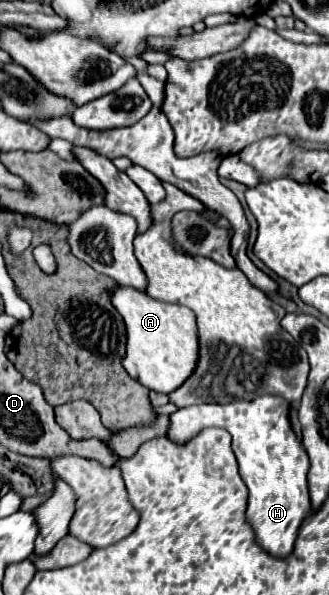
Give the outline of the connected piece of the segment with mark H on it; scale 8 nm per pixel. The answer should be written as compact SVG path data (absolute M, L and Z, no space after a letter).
M261 395L253 401L235 401L235 403L227 403L227 405L205 403L205 405L183 407L183 409L169 415L167 437L173 439L173 443L177 443L177 445L185 445L191 441L191 437L201 433L201 429L205 429L205 427L221 427L221 429L229 431L233 437L231 447L233 447L233 453L237 457L239 475L249 489L247 521L255 531L255 543L273 557L287 557L293 551L301 523L305 521L305 517L309 517L313 513L309 489L307 489L309 457L289 425L289 403L277 395Z

